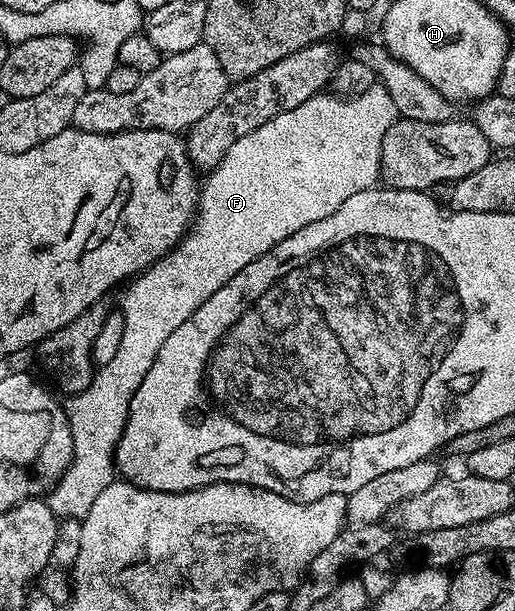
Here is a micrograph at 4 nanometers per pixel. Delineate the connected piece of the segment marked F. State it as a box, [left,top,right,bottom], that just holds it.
[45,91,359,519]

